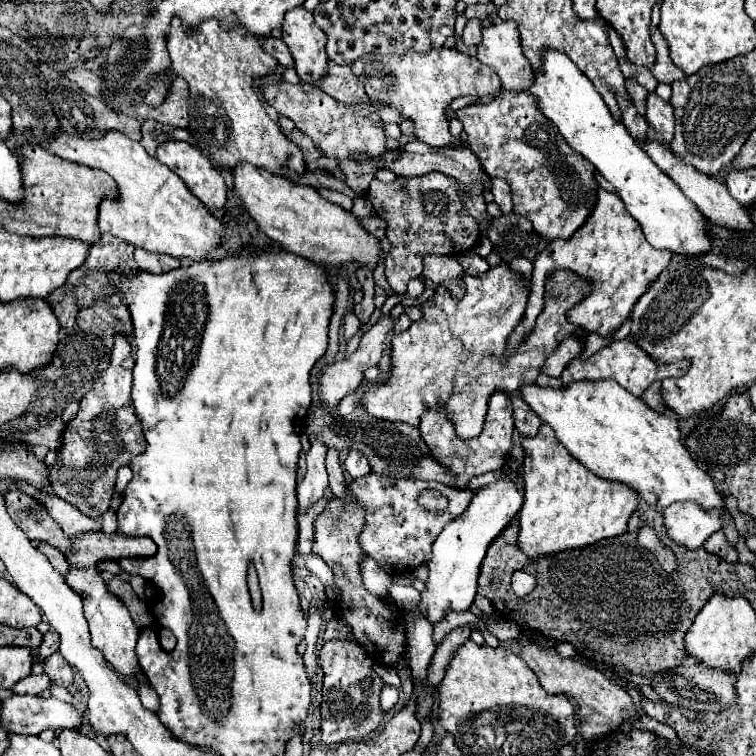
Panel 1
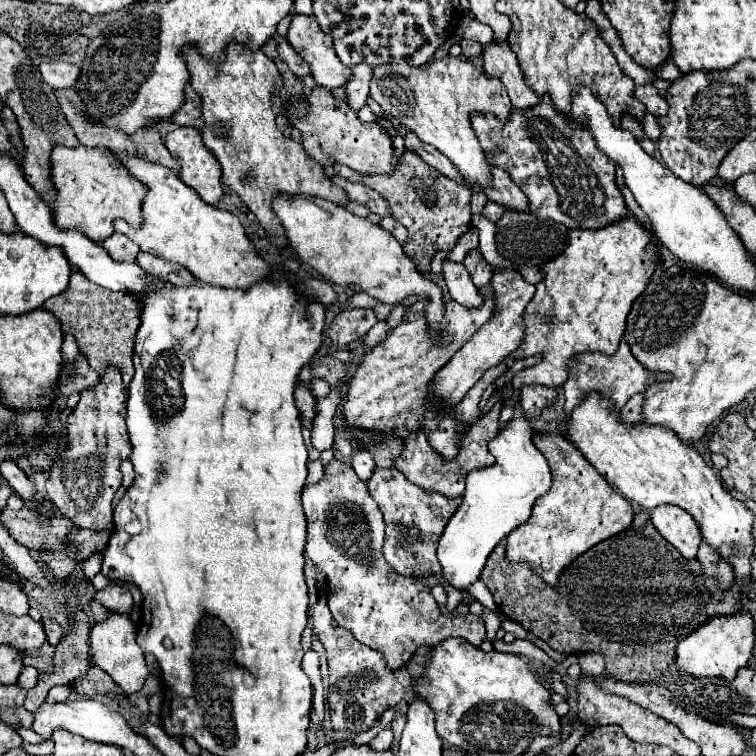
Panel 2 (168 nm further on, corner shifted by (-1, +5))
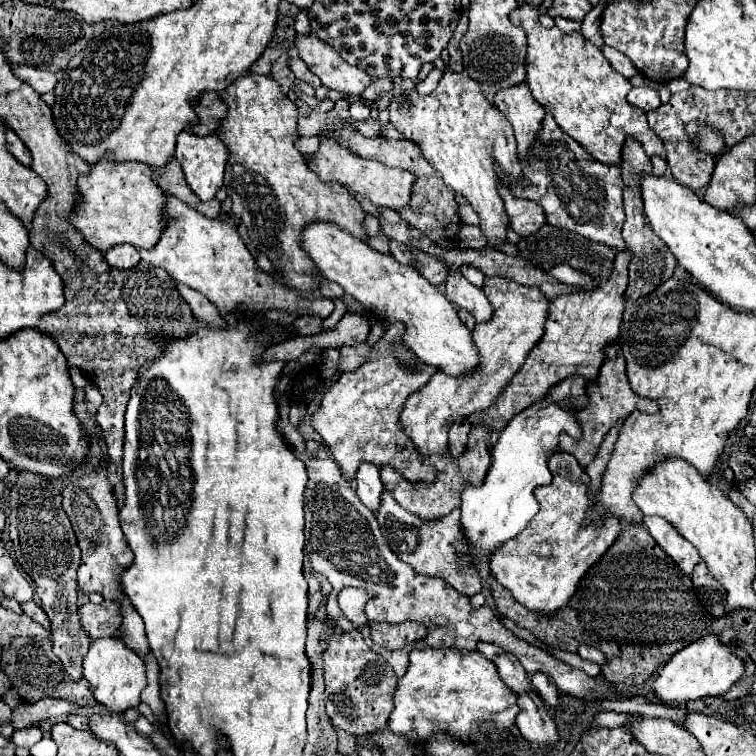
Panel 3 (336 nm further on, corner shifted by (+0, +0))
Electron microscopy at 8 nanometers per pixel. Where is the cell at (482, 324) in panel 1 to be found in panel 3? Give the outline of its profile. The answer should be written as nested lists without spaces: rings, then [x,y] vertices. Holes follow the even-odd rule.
[[[401,322],[389,324],[387,330],[385,330],[385,336],[373,346],[373,352],[371,352],[369,360],[353,372],[343,372],[339,376],[339,380],[327,388],[327,392],[323,394],[323,400],[321,400],[321,408],[313,414],[313,428],[323,436],[325,446],[331,448],[331,452],[335,456],[335,462],[341,466],[341,472],[347,478],[353,478],[357,468],[363,462],[371,462],[379,468],[389,464],[397,472],[401,472],[409,482],[421,482],[421,480],[423,482],[433,482],[433,478],[437,476],[433,466],[423,464],[423,454],[419,454],[419,450],[415,450],[415,444],[407,438],[403,426],[399,426],[399,416],[403,412],[407,396],[411,392],[419,390],[437,372],[435,366],[427,366],[423,362],[415,362],[411,368],[405,368],[399,360],[395,360],[393,346],[395,346],[395,342],[403,344],[403,330],[405,330],[405,326]]]

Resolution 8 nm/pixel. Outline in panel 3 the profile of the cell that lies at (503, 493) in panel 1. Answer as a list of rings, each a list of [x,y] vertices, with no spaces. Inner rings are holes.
[[[545,400],[531,404],[527,410],[519,412],[505,426],[497,444],[491,450],[493,462],[491,462],[491,468],[489,468],[483,484],[481,486],[467,484],[465,490],[461,492],[461,528],[463,528],[463,538],[467,542],[467,552],[457,556],[457,566],[459,568],[465,568],[465,566],[481,562],[483,558],[489,558],[499,546],[503,546],[503,542],[521,534],[525,530],[525,526],[529,524],[529,520],[539,512],[539,500],[535,498],[535,488],[551,482],[551,472],[547,468],[547,458],[549,458],[549,450],[557,450],[561,432],[575,434],[575,438],[579,438],[579,434],[581,434],[579,424],[573,418],[571,410],[565,410],[565,408],[561,408],[553,402],[545,402]]]

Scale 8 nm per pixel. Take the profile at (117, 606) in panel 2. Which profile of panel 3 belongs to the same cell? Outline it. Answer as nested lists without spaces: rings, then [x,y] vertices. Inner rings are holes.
[[[103,600],[101,604],[87,602],[79,608],[79,616],[91,638],[111,636],[111,632],[123,622],[119,600]]]

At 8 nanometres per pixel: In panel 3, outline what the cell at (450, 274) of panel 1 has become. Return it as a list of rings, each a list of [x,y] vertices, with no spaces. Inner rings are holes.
[[[459,266],[451,268],[445,280],[445,296],[457,306],[457,308],[465,308],[467,312],[471,312],[475,316],[477,322],[487,322],[493,314],[493,308],[487,300],[487,296],[483,294],[481,288],[473,286],[459,270]]]

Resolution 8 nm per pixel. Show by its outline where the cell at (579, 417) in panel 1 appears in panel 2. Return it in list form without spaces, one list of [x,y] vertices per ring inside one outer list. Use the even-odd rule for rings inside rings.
[[[588,395],[588,399],[572,411],[572,419],[566,427],[564,437],[582,451],[590,465],[604,475],[618,493],[644,509],[672,503],[690,513],[702,533],[702,541],[732,565],[736,579],[744,585],[750,583],[754,513],[726,493],[720,479],[710,467],[706,467],[694,447],[684,445],[670,429],[658,425],[648,427],[640,423],[626,427],[618,421],[618,411],[612,411],[612,401],[600,395]]]

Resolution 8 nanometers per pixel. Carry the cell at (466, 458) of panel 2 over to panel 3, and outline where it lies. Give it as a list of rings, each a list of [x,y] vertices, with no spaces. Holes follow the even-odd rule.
[[[475,426],[469,432],[469,442],[465,452],[459,458],[453,458],[451,452],[443,454],[443,456],[429,456],[425,458],[427,464],[437,468],[437,478],[431,484],[425,482],[403,482],[403,478],[399,478],[399,474],[395,474],[395,470],[391,470],[391,466],[383,466],[381,470],[381,480],[385,484],[385,488],[391,490],[393,498],[409,512],[425,518],[425,520],[433,520],[433,518],[441,518],[447,516],[453,508],[457,508],[461,504],[461,490],[467,484],[481,484],[489,466],[491,466],[491,454],[487,448],[487,442],[491,438],[491,430],[487,426]]]

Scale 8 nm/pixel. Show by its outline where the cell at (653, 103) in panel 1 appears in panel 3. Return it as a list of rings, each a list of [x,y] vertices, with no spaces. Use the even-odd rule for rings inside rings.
[[[649,86],[633,88],[633,90],[629,92],[627,100],[629,100],[631,106],[641,108],[643,112],[651,112],[651,110],[655,110],[655,108],[661,104],[661,102],[659,102],[659,94],[657,94],[653,88],[649,88]]]

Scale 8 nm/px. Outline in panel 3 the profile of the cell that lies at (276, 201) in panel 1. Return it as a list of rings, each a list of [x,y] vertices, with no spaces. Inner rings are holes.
[[[333,222],[307,224],[301,232],[301,246],[327,280],[337,282],[373,316],[389,322],[405,322],[407,330],[403,342],[421,362],[437,366],[449,376],[463,376],[479,364],[479,354],[473,346],[471,330],[461,324],[455,306],[413,266],[399,264],[391,254],[383,254],[371,248]]]

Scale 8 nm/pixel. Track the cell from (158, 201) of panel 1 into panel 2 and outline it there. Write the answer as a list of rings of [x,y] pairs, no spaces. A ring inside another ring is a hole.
[[[122,153],[116,155],[116,159],[122,161],[136,179],[148,185],[148,195],[142,207],[142,227],[132,229],[126,221],[116,221],[114,229],[118,233],[134,241],[142,251],[178,263],[196,279],[216,287],[248,289],[268,277],[270,265],[258,255],[234,213],[204,203],[194,189],[184,185],[176,173],[162,165],[148,165],[148,161],[140,161],[140,157],[126,157]]]

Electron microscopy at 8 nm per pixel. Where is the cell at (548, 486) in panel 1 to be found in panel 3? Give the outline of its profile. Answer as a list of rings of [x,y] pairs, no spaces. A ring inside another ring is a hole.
[[[559,450],[551,454],[547,464],[553,474],[553,482],[535,490],[541,510],[527,524],[527,530],[519,534],[519,538],[505,542],[489,558],[489,570],[497,582],[511,590],[519,604],[543,614],[551,614],[557,608],[567,606],[581,576],[621,534],[621,520],[613,514],[603,516],[595,524],[585,524],[587,512],[593,508],[595,500],[589,494],[589,476],[579,466],[575,456]]]

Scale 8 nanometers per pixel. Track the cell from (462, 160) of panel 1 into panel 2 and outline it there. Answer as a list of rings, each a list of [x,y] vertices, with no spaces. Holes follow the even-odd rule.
[[[492,167],[492,187],[482,189],[486,197],[512,211],[528,211],[526,195],[514,185],[510,175],[500,167]]]

